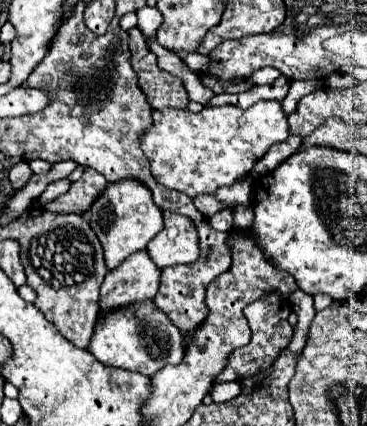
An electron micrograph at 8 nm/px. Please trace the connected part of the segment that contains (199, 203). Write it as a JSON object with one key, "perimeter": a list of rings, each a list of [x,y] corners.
{"perimeter":[[[202,194],[200,198],[192,198],[192,200],[194,200],[194,206],[198,210],[202,210],[202,214],[206,214],[206,218],[210,218],[222,210],[222,204],[212,194]]]}

